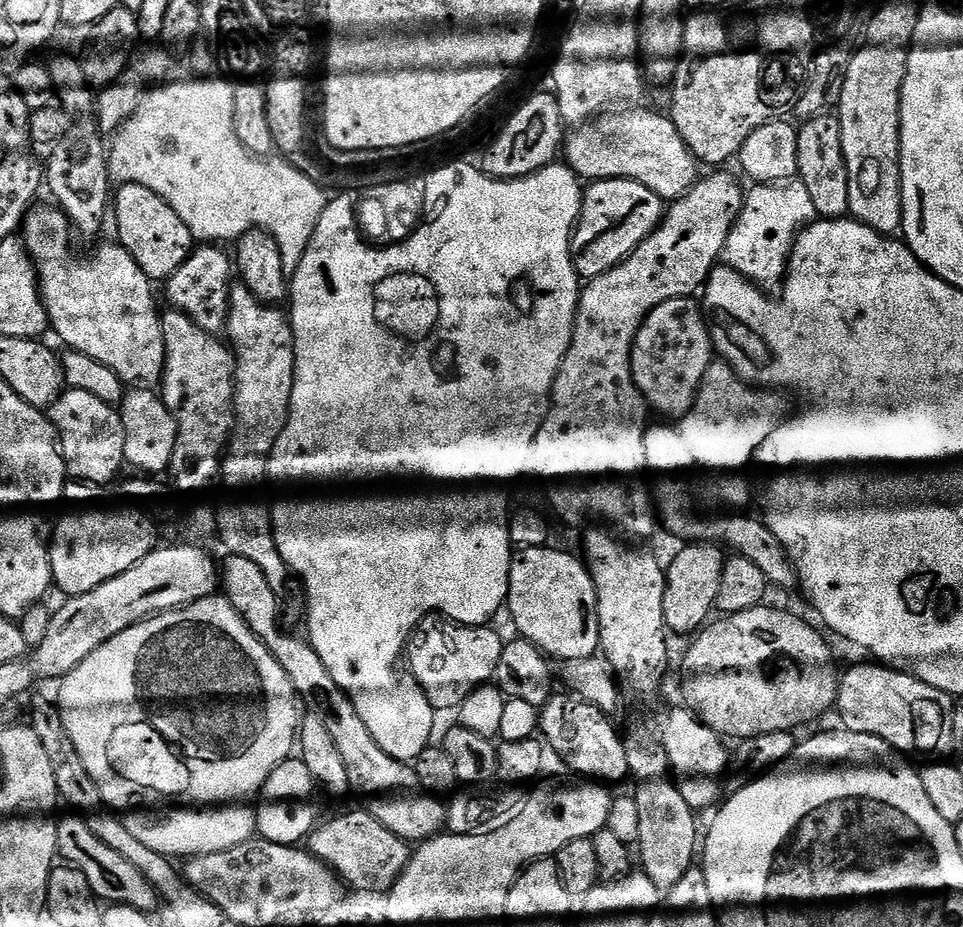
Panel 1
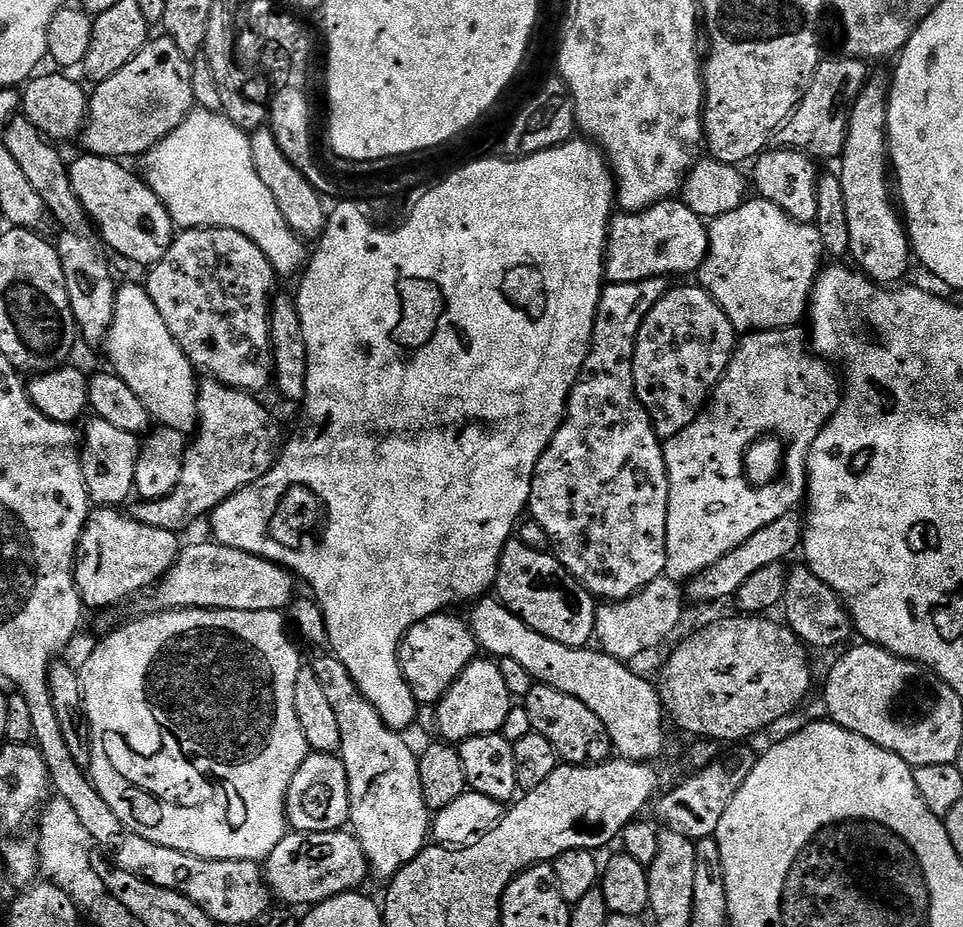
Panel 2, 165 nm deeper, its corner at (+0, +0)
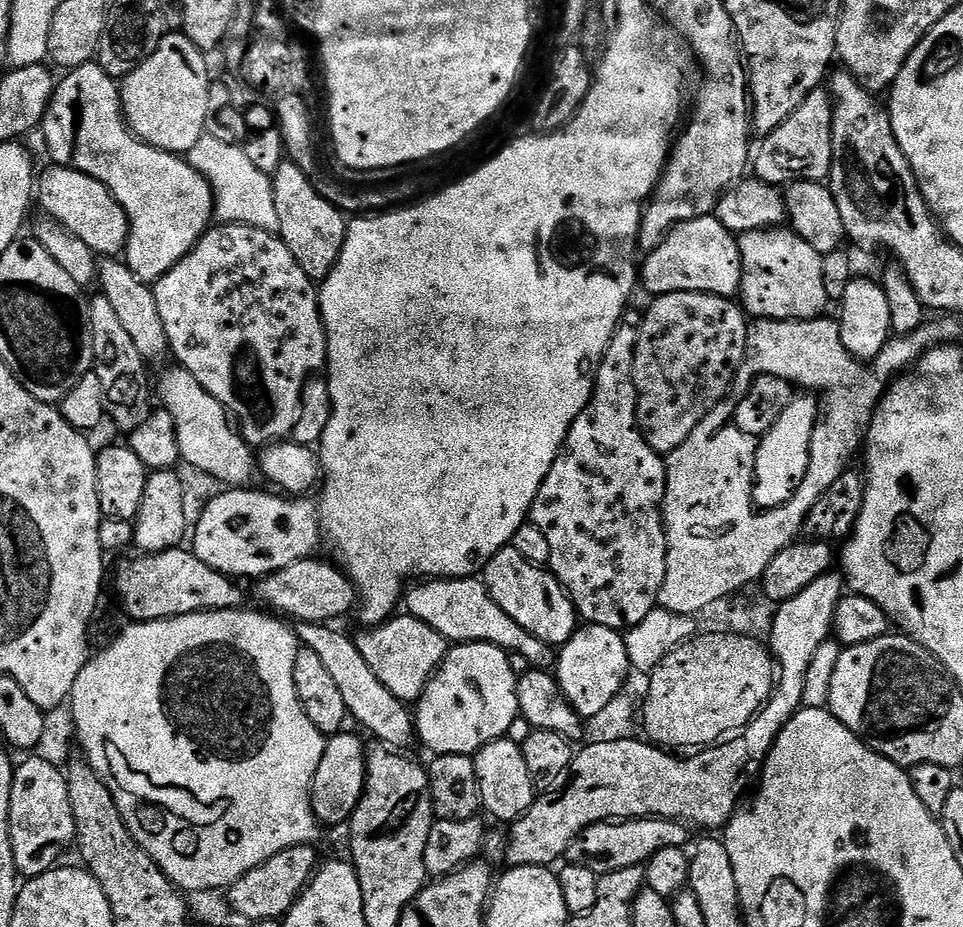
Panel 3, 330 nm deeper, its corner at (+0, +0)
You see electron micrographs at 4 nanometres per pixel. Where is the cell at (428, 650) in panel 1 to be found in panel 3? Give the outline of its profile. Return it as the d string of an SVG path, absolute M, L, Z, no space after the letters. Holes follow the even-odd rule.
M407 614L393 615L371 630L360 631L364 632L355 633L354 639L362 658L366 658L370 670L378 674L378 682L382 682L382 686L386 686L390 694L405 702L420 699L428 679L440 667L450 647L449 641L442 634L438 634L438 630Z

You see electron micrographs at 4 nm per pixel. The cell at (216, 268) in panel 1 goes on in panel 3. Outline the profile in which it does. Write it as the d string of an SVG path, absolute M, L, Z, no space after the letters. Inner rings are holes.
M217 223L209 227L199 242L190 250L190 254L182 258L182 262L178 262L164 277L155 281L152 293L154 302L158 302L158 314L162 314L162 326L166 330L171 355L173 357L176 355L175 363L185 368L190 374L194 374L194 378L198 378L206 394L218 398L218 402L232 417L235 427L247 444L267 446L287 441L291 437L294 426L298 426L298 418L302 410L302 390L306 382L312 379L314 374L325 371L328 363L328 339L320 313L320 294L317 285L306 274L306 270L298 266L298 258L290 254L287 246L280 241L279 235L245 224Z

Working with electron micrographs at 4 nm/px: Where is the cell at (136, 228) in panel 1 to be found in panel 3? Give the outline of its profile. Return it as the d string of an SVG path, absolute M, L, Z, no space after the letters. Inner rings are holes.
M48 166L44 177L38 180L38 204L45 208L47 215L56 220L72 236L82 238L86 246L100 258L116 258L128 247L128 216L122 210L122 206L110 194L110 190L98 178L90 178L90 174L82 174L73 168L63 166Z

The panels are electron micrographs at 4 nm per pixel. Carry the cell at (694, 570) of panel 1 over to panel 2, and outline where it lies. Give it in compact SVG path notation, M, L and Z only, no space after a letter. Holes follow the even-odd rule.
M789 514L782 518L774 518L770 526L762 526L758 534L750 534L742 546L738 546L726 558L714 562L706 570L702 570L698 575L693 576L686 584L686 596L693 605L705 605L719 602L731 601L736 595L736 591L750 578L750 574L755 574L758 570L763 570L771 564L784 564L787 556L792 551L801 547L804 539L805 521L796 517L796 514Z

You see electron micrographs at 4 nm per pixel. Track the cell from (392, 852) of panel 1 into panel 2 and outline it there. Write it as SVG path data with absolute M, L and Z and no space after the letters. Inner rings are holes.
M348 830L338 832L289 831L274 846L262 871L268 890L281 905L308 904L315 906L335 896L357 891L364 879L369 879L368 859L358 838Z

